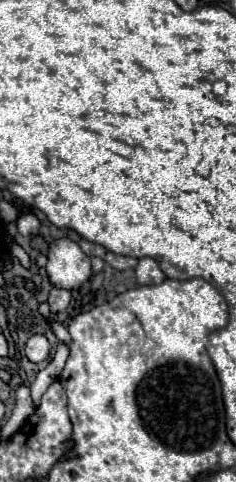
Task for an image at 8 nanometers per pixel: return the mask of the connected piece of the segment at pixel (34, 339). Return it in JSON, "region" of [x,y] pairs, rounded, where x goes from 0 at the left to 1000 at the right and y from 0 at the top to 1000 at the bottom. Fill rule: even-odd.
{"region":[[[165,693],[131,697],[131,701],[106,710],[106,739],[114,739],[131,751],[148,751],[148,755],[182,751],[182,747],[208,739],[208,710],[199,710],[199,701],[191,701],[191,697],[165,697]]]}

